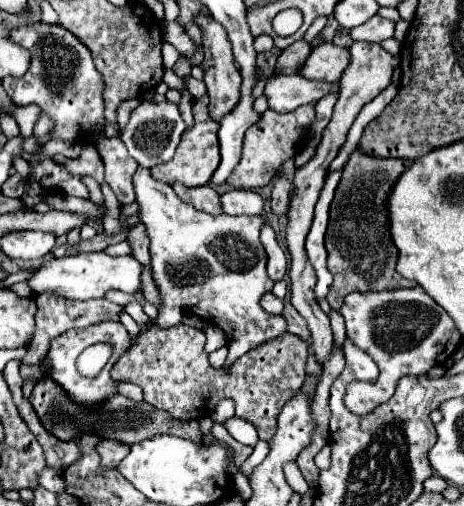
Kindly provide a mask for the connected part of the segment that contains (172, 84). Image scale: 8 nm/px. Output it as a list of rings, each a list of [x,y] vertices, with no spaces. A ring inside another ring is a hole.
[[[166,70],[166,74],[164,74],[164,82],[168,84],[168,88],[178,90],[180,94],[184,94],[184,80],[178,78],[178,76],[174,74],[174,70]]]

